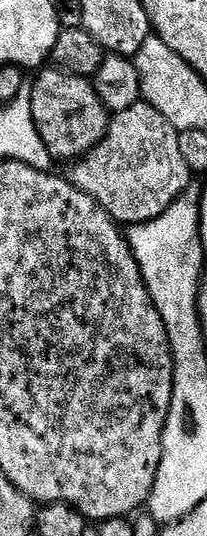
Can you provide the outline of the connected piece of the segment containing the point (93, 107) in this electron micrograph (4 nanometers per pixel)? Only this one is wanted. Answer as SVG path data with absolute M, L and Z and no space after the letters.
M54 68L40 69L34 78L35 82L30 83L33 124L37 124L37 132L52 159L78 160L91 153L107 134L109 121L107 105L97 96L94 81Z

